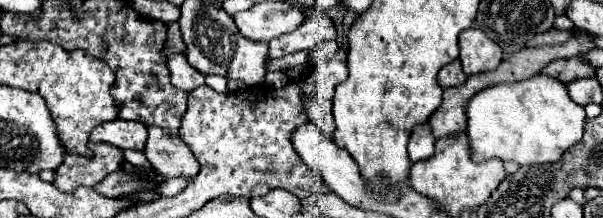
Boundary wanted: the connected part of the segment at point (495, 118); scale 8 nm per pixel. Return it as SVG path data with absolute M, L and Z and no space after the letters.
M534 75L516 83L486 87L466 101L468 143L474 161L502 159L518 165L554 163L566 149L582 139L586 113L584 107L568 97L566 85L548 75Z

